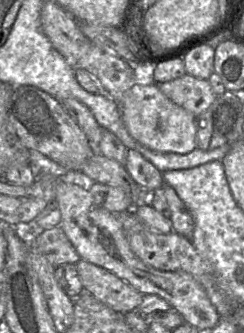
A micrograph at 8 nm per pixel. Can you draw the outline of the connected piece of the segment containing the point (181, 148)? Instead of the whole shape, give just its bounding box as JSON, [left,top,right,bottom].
[118,84,196,154]

